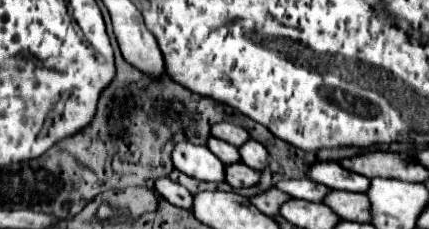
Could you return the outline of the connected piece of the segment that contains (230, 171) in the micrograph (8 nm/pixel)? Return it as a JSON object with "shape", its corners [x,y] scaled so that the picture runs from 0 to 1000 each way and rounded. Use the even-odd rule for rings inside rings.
{"shape":[[[538,712],[524,721],[524,790],[538,817],[585,817],[604,790],[604,755],[571,712]]]}

